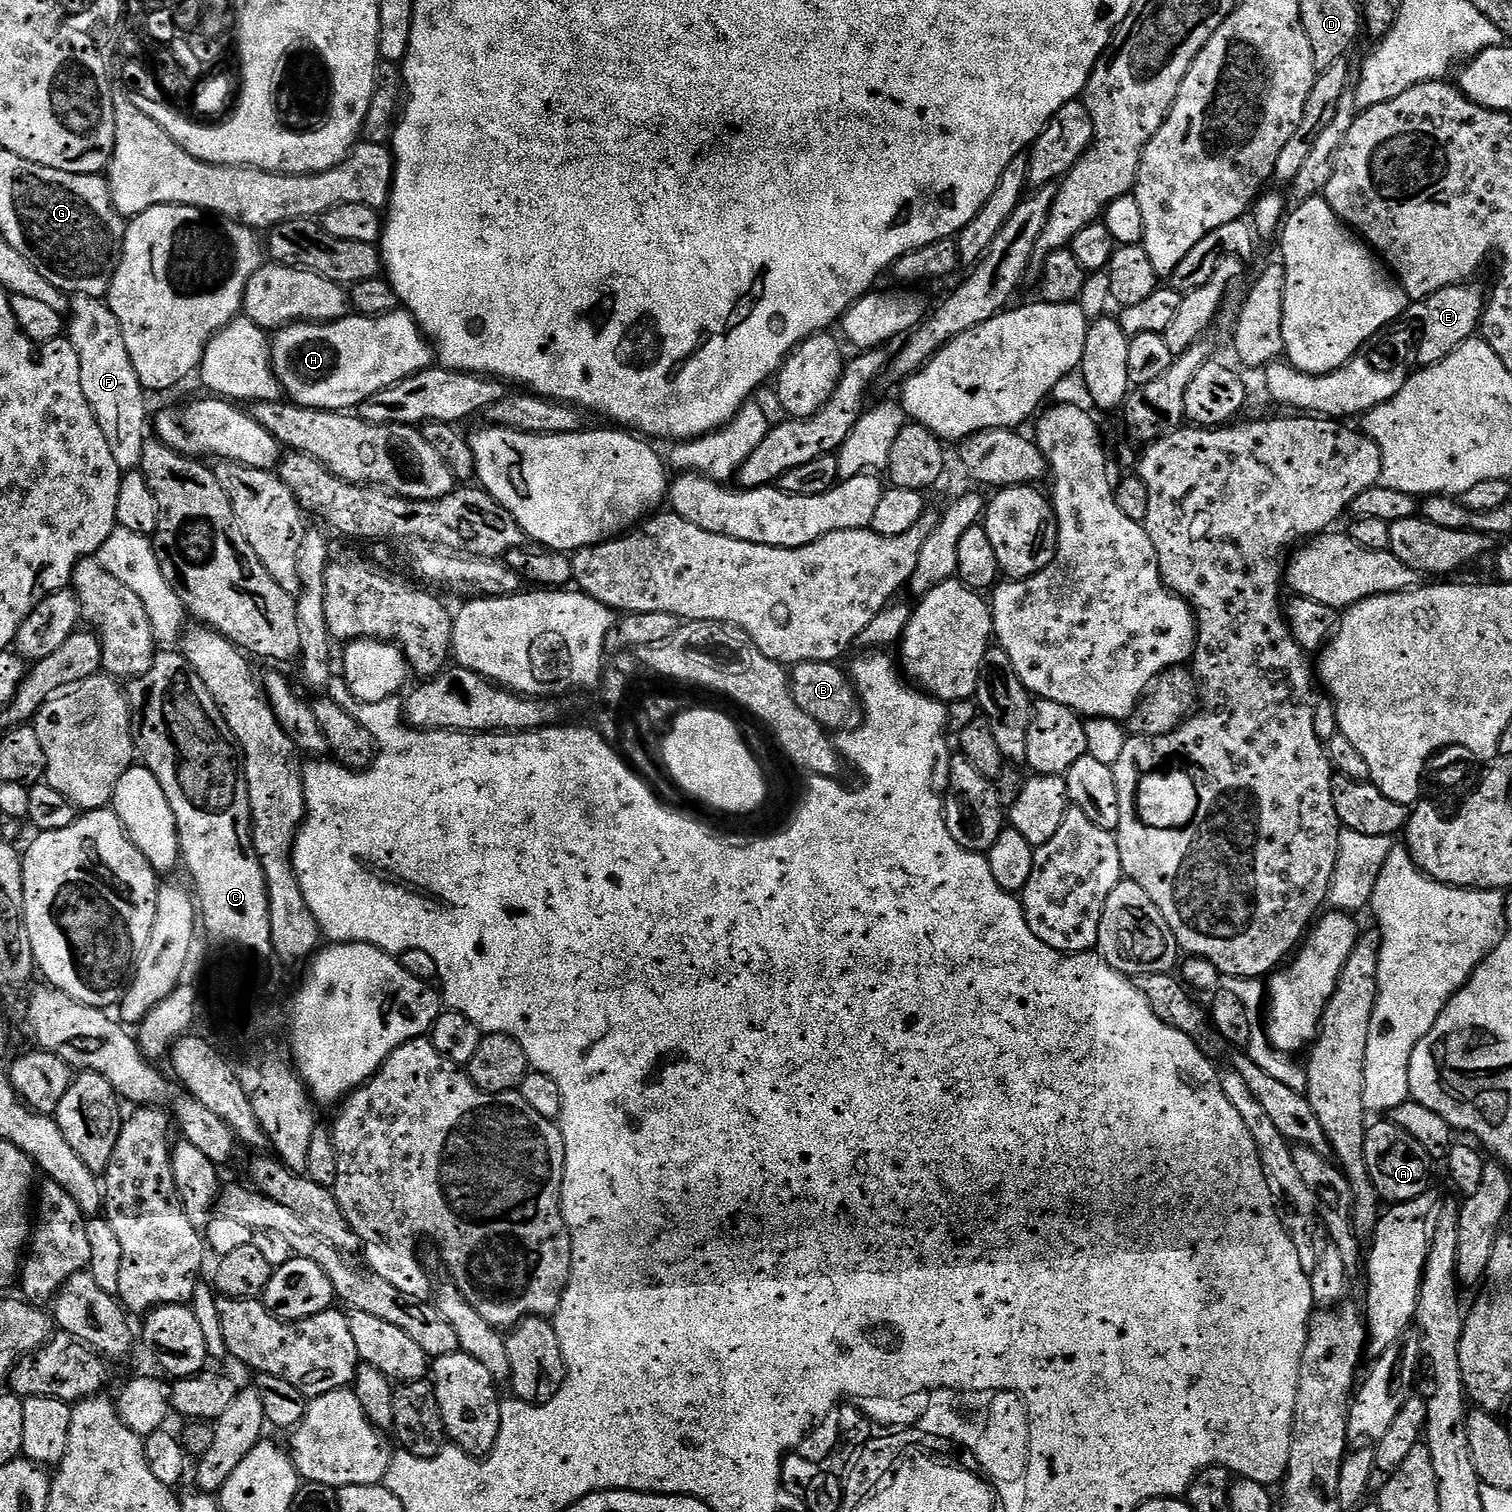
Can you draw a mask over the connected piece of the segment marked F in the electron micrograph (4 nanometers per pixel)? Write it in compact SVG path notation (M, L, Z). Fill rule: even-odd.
M73 295L70 300L70 315L66 320L66 339L74 346L74 350L78 350L78 362L82 370L82 394L86 394L86 402L90 402L94 418L98 418L98 426L102 426L102 434L106 434L106 442L114 453L114 462L118 462L121 473L139 469L142 446L150 438L150 412L148 416L148 404L144 401L146 389L140 384L134 362L130 362L130 353L126 351L126 338L122 338L122 326L118 318L101 297Z

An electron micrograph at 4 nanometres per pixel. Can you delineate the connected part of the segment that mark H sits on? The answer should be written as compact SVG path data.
M395 310L378 316L349 314L329 324L301 322L281 328L271 337L272 369L280 380L283 395L303 408L327 412L359 409L360 403L378 390L394 386L398 381L424 368L433 367L434 349L420 330L420 325L407 310Z

